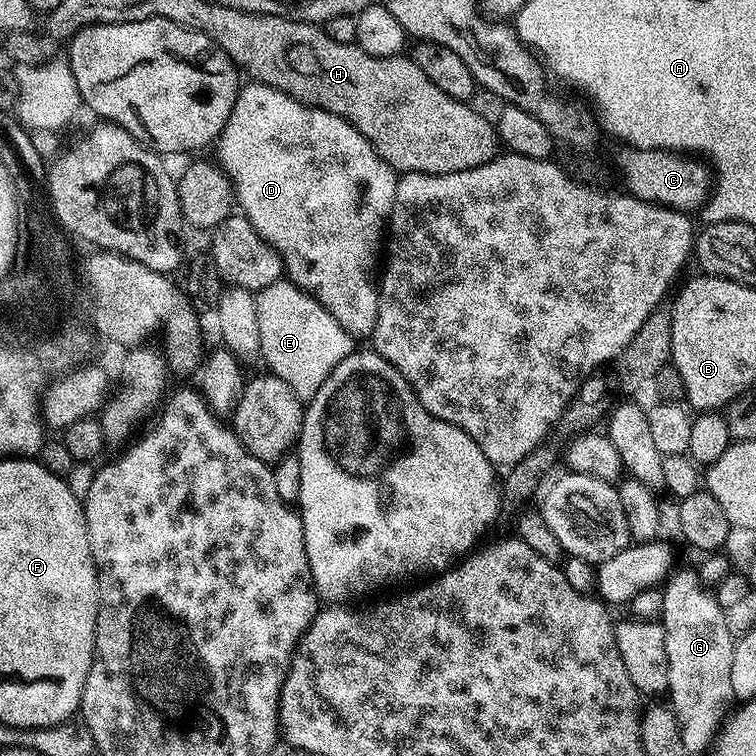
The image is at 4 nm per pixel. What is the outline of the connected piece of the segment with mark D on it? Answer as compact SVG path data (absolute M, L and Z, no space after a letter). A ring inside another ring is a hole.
M248 82L241 87L234 102L234 110L230 110L230 118L220 132L220 138L215 145L215 159L219 167L224 169L229 182L232 183L235 203L239 211L254 226L254 230L271 246L284 262L284 276L296 284L304 292L308 292L322 305L328 313L354 338L371 337L374 322L378 322L378 265L382 260L382 241L386 236L386 225L389 223L394 206L394 194L398 173L386 163L374 150L371 140L367 140L355 126L341 116L335 116L324 108L313 108L311 104L303 104L290 94L272 88L268 84Z

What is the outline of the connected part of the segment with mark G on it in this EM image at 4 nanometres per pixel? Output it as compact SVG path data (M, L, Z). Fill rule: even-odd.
M675 571L662 588L664 601L659 619L666 630L666 662L670 670L667 699L682 734L682 746L690 754L707 753L717 742L726 717L733 711L734 697L730 686L730 669L734 663L736 640L726 628L725 609L720 608L715 595L700 582L695 571Z

